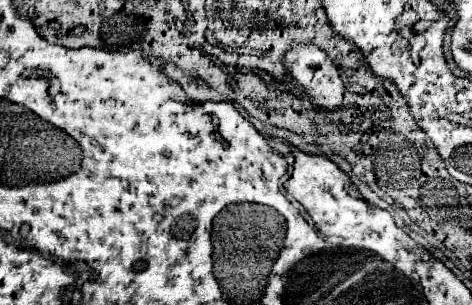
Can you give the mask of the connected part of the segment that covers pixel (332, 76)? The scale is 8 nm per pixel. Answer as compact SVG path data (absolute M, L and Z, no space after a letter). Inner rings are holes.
M296 45L286 53L284 63L292 77L308 91L316 107L342 107L344 85L338 75L338 67L324 51L314 45Z

